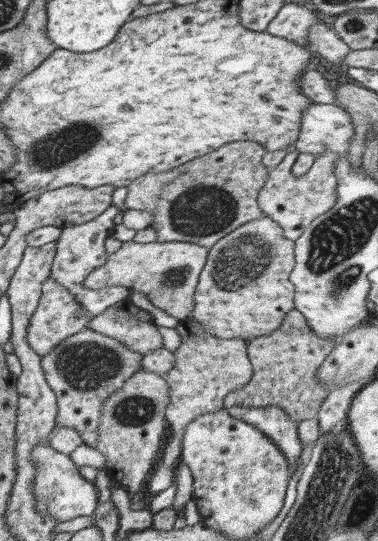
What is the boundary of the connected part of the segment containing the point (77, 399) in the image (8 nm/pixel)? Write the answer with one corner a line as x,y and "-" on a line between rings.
86,326
55,344
46,356
39,358
44,380
56,399
55,426
73,428
83,444
93,448
103,400
116,392
131,374
140,370
140,360
142,356
128,350
121,342

